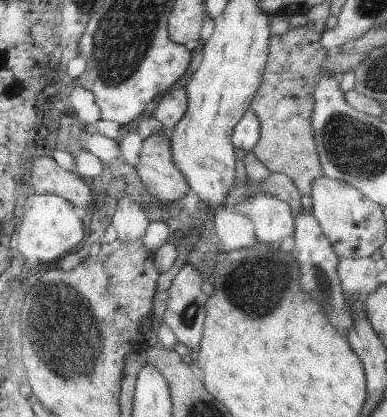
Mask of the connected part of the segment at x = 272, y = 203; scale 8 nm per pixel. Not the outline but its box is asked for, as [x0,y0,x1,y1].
[234,192,295,244]

